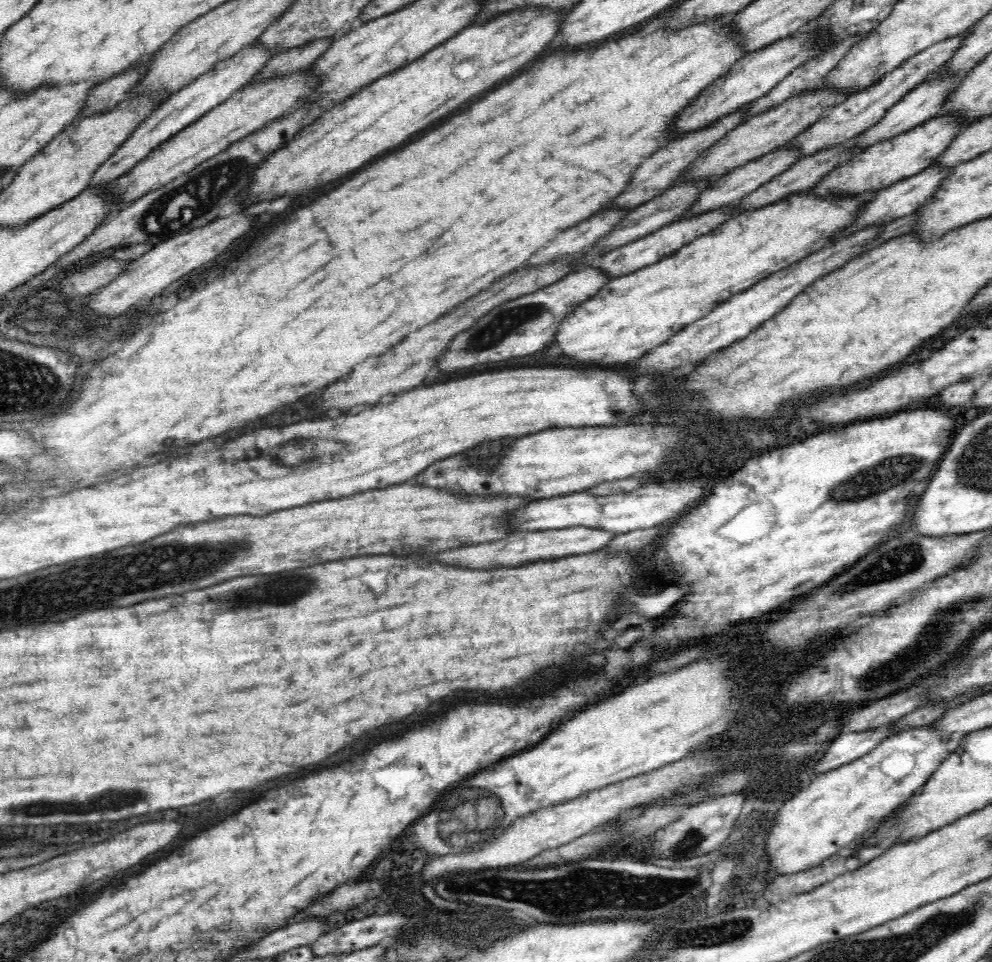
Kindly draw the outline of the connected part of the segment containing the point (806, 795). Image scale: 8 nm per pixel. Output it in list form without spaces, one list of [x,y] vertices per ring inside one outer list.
[[[932,724],[892,733],[868,754],[843,764],[840,768],[814,776],[809,786],[798,791],[780,804],[774,826],[765,840],[769,865],[777,874],[789,875],[805,871],[821,864],[832,855],[848,853],[853,843],[868,830],[874,831],[886,817],[914,795],[914,791],[924,786],[942,761],[959,746],[959,742],[943,738],[942,731]]]

